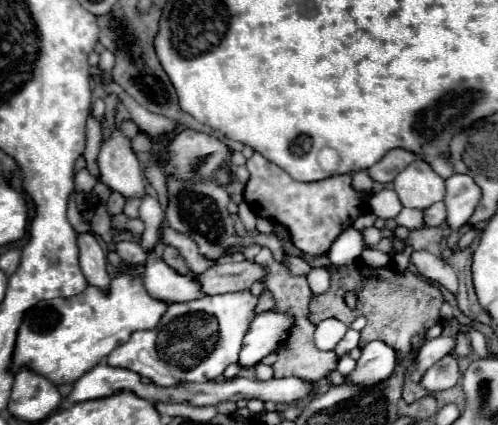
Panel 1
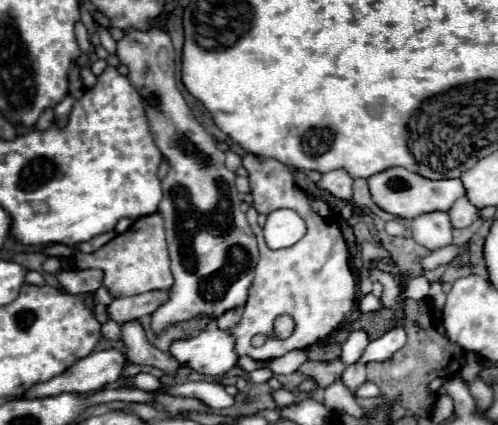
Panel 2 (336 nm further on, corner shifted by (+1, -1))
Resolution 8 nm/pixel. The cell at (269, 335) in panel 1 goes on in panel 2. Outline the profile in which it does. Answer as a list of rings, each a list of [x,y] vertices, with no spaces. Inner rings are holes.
[[[209,322],[197,336],[173,340],[169,354],[179,364],[215,378],[223,376],[237,364],[235,338],[225,330],[219,330],[213,322]]]

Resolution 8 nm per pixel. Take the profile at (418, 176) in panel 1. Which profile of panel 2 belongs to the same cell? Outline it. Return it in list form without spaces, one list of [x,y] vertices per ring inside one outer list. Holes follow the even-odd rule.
[[[405,168],[383,170],[379,174],[369,176],[367,182],[369,182],[371,198],[381,210],[385,210],[397,218],[409,218],[409,220],[417,218],[421,214],[427,214],[427,212],[449,210],[457,198],[465,196],[465,188],[463,188],[461,180],[427,180]]]

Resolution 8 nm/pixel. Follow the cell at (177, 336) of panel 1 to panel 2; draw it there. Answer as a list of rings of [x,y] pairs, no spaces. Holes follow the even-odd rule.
[[[97,350],[77,360],[63,374],[47,382],[37,382],[23,394],[23,398],[45,398],[63,392],[73,392],[73,394],[97,392],[103,386],[119,380],[123,366],[125,366],[125,358],[121,352]]]

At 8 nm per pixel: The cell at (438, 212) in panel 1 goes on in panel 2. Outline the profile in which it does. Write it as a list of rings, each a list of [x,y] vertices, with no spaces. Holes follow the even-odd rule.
[[[463,196],[453,204],[453,208],[449,210],[449,216],[455,228],[465,228],[465,226],[471,226],[475,220],[479,220],[479,208],[473,206],[469,198]]]

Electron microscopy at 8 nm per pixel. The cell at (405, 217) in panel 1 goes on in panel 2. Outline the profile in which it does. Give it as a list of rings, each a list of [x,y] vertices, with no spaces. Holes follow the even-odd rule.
[[[447,212],[421,214],[411,220],[411,230],[413,230],[413,240],[431,252],[449,246],[453,240],[453,226],[449,222]]]

